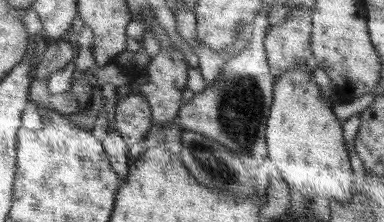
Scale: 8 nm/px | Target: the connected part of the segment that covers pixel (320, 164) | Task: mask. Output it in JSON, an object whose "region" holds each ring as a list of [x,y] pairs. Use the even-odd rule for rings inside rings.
{"region":[[[310,63],[305,65],[297,65],[293,67],[290,71],[286,73],[281,73],[274,82],[274,90],[273,90],[273,102],[270,107],[269,120],[267,120],[267,130],[266,130],[266,147],[267,147],[267,157],[270,163],[270,166],[273,168],[277,168],[279,172],[281,172],[281,178],[291,186],[291,188],[295,188],[295,190],[299,190],[299,192],[307,192],[307,186],[309,186],[309,190],[311,190],[311,196],[327,196],[327,198],[331,198],[331,200],[337,200],[337,202],[347,202],[347,200],[351,200],[351,196],[353,196],[353,182],[351,182],[351,164],[350,158],[348,156],[348,150],[346,149],[345,140],[343,139],[343,130],[342,130],[342,122],[340,122],[337,118],[334,110],[332,108],[332,104],[327,102],[327,98],[323,98],[321,96],[321,90],[317,83],[315,83],[315,79],[313,77],[313,65]]]}

